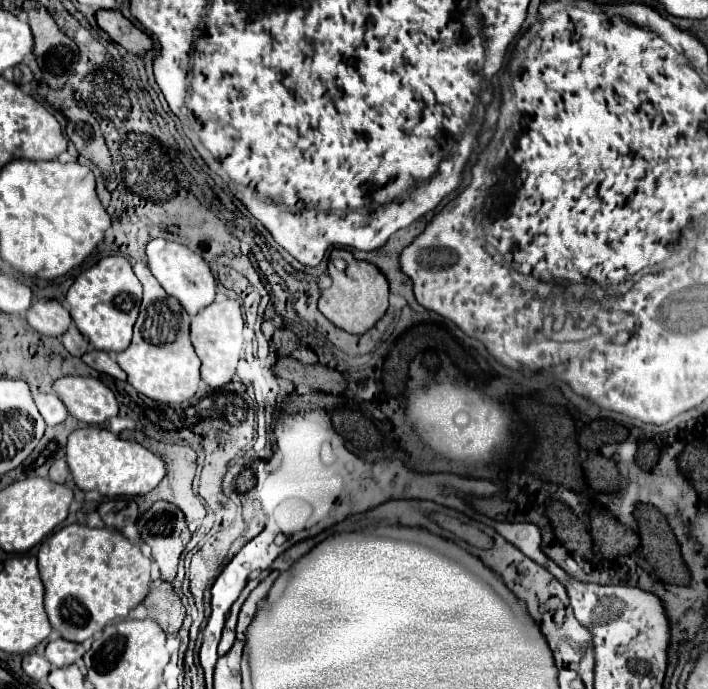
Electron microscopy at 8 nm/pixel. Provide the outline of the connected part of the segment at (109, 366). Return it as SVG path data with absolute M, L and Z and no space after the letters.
M89 350L87 354L83 354L83 362L99 372L105 372L105 374L117 378L117 380L125 380L125 372L119 368L119 364L107 352Z

